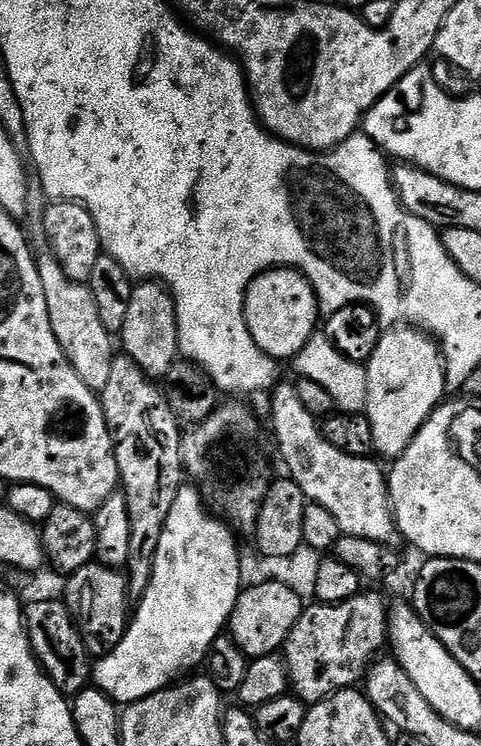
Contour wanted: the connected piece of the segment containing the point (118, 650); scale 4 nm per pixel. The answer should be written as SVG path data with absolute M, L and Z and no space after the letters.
M192 486L181 488L178 498L174 498L174 507L166 518L162 542L158 542L158 558L154 558L154 574L150 578L150 586L135 605L128 633L122 642L118 642L114 651L95 661L92 669L95 687L116 701L117 705L127 706L160 692L177 683L185 674L196 670L191 668L196 668L199 664L201 667L207 661L208 647L228 627L236 599L242 591L237 537L223 520L212 514L204 516L204 512L206 513L206 505L199 491Z

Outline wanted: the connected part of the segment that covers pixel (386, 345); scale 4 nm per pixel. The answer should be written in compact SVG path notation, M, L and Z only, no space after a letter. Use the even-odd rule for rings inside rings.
M411 326L389 328L392 329L381 335L374 354L366 361L366 415L370 426L374 426L375 455L394 462L408 449L420 427L432 416L432 411L440 407L445 399L446 381L444 358L433 337Z

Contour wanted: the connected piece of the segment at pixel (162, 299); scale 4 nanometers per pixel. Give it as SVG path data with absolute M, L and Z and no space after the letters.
M140 282L133 287L126 322L118 333L118 340L124 343L123 355L134 358L147 376L167 377L168 371L176 365L180 356L178 342L178 314L171 292L159 282Z

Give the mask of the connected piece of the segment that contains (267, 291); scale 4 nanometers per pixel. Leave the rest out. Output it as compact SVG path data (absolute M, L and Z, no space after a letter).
M273 268L262 273L253 280L248 293L244 296L244 322L248 325L248 335L251 343L256 344L268 356L276 360L288 360L299 357L300 351L312 339L318 328L318 305L316 291L303 272L297 272L294 268Z

